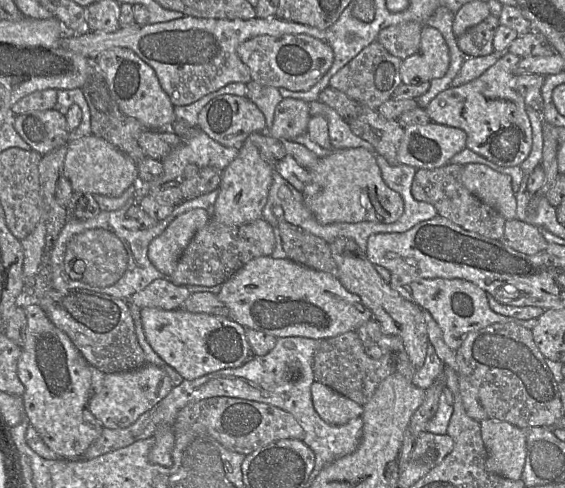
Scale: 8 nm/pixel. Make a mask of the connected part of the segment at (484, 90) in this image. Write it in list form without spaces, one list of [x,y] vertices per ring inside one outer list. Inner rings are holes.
[[[506,51],[480,77],[447,88],[425,107],[432,122],[462,129],[467,134],[466,148],[502,167],[519,166],[532,147],[527,106],[515,85],[514,69],[520,60],[519,56]]]

